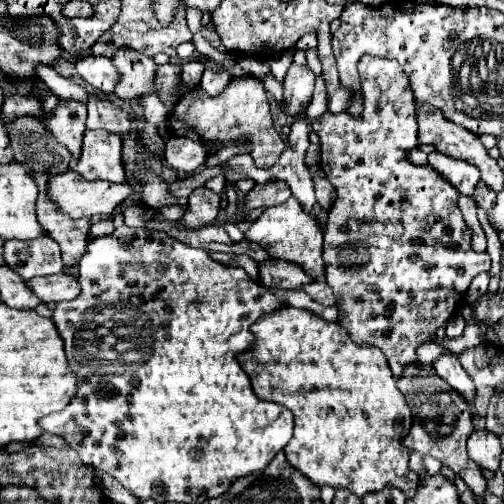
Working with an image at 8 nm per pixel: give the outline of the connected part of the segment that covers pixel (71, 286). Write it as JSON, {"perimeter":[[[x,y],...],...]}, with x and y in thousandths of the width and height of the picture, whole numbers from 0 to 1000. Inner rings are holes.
{"perimeter":[[[111,544],[111,548],[83,548],[63,552],[52,560],[52,567],[87,599],[123,599],[123,595],[147,595],[159,583],[159,567],[151,552],[135,544]]]}

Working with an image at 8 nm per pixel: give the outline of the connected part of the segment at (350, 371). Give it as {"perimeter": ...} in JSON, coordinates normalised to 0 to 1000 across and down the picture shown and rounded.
{"perimeter":[[[560,607],[516,627],[512,639],[496,647],[496,659],[504,663],[500,690],[468,710],[496,746],[512,790],[563,802],[583,821],[583,865],[563,889],[575,921],[631,964],[651,960],[659,968],[690,968],[706,984],[758,972],[766,960],[790,964],[810,988],[821,984],[829,940],[813,933],[810,889],[798,881],[817,841],[817,817],[798,778],[786,770],[782,742],[774,738],[758,694],[710,687],[671,639],[647,639],[615,615],[579,607]]]}

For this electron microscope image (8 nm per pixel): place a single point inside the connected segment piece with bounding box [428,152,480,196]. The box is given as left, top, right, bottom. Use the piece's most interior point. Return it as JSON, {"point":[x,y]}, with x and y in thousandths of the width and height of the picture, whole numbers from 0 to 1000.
{"point":[921,349]}

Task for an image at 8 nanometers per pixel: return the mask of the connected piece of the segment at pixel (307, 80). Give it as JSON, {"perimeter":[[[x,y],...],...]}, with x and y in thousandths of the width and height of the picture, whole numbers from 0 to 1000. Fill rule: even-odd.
{"perimeter":[[[579,127],[563,155],[563,194],[571,202],[571,222],[583,230],[603,206],[615,202],[623,179],[623,143],[607,131]]]}

